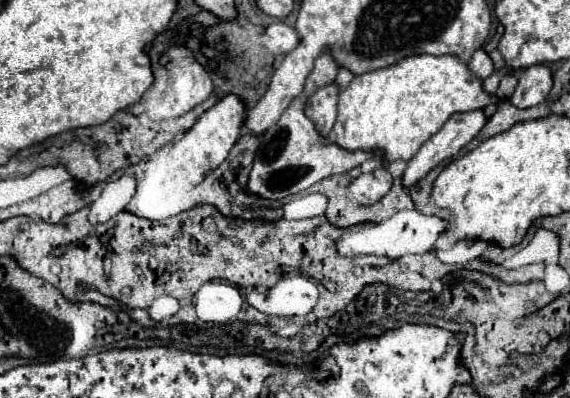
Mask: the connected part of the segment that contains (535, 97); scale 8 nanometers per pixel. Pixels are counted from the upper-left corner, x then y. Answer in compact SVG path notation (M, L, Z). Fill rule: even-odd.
M532 65L522 71L518 87L510 97L510 103L518 109L528 109L546 101L552 89L552 73L544 65Z

